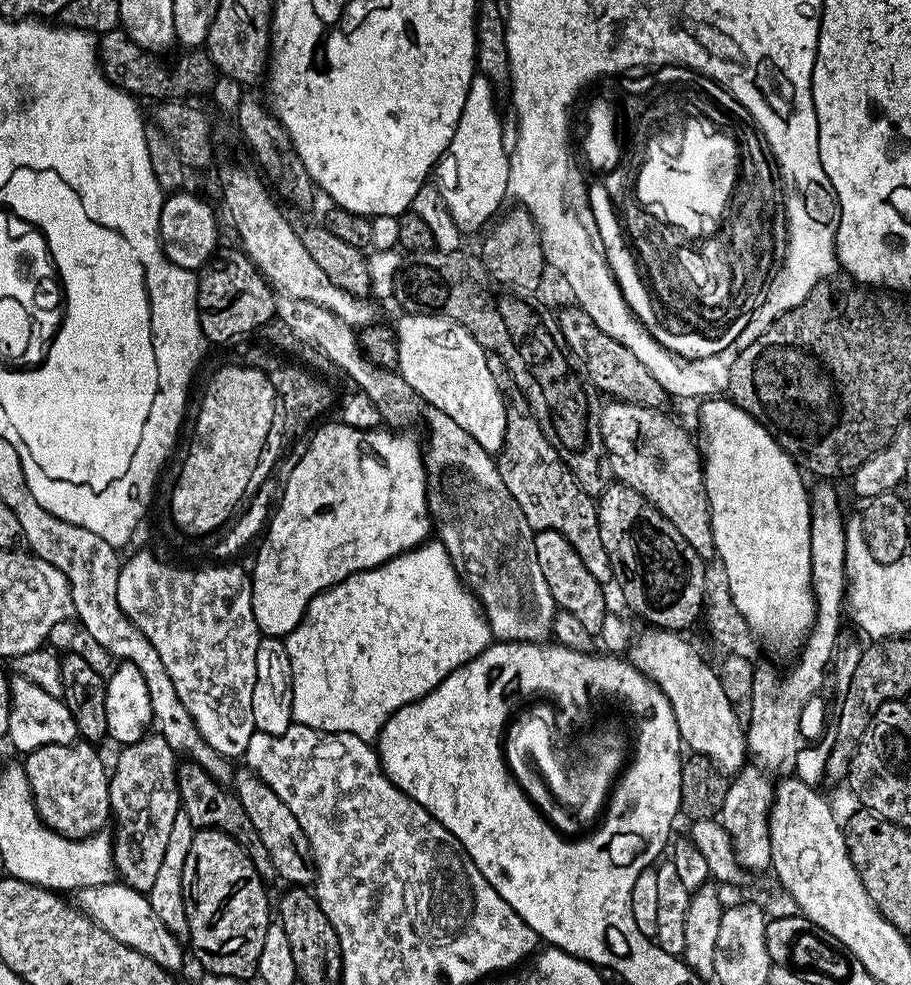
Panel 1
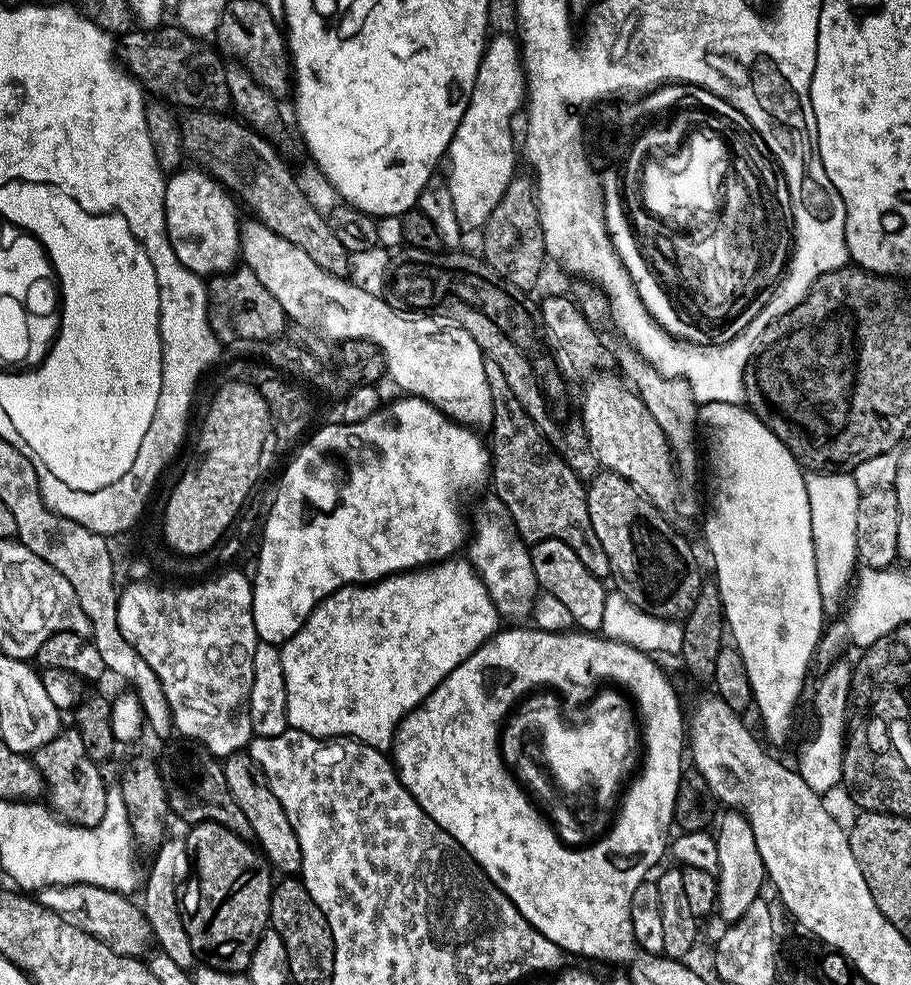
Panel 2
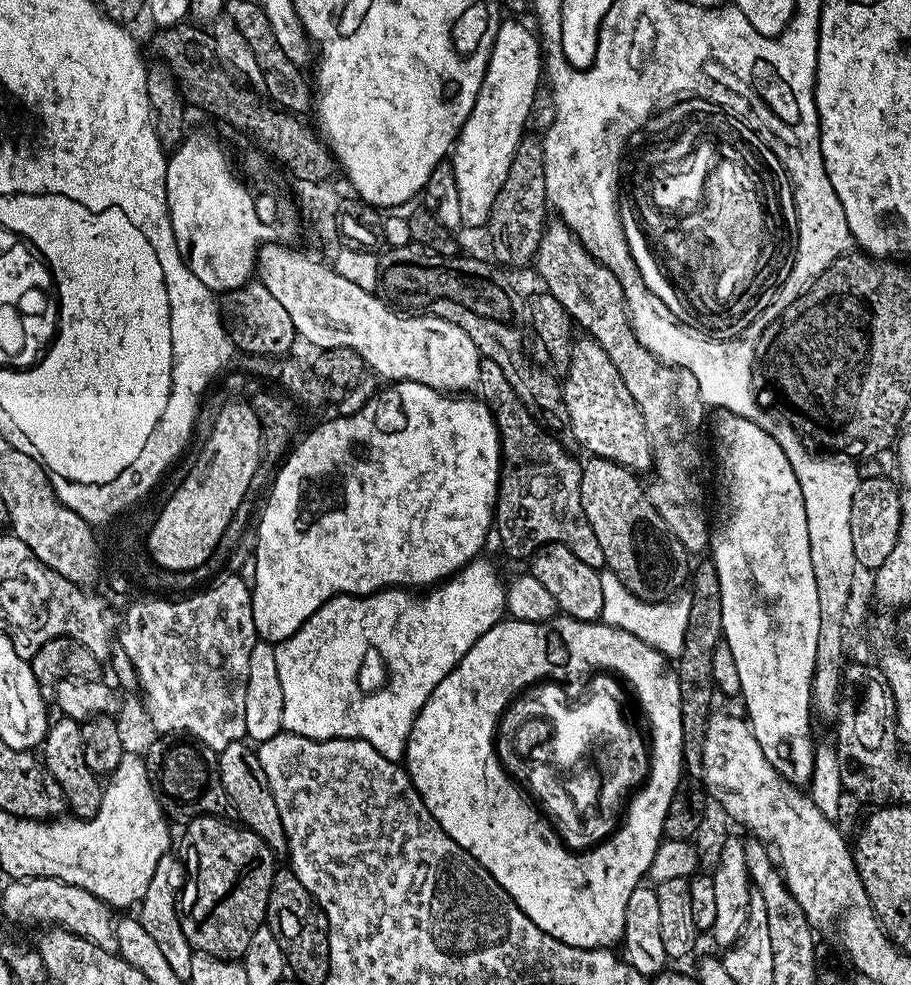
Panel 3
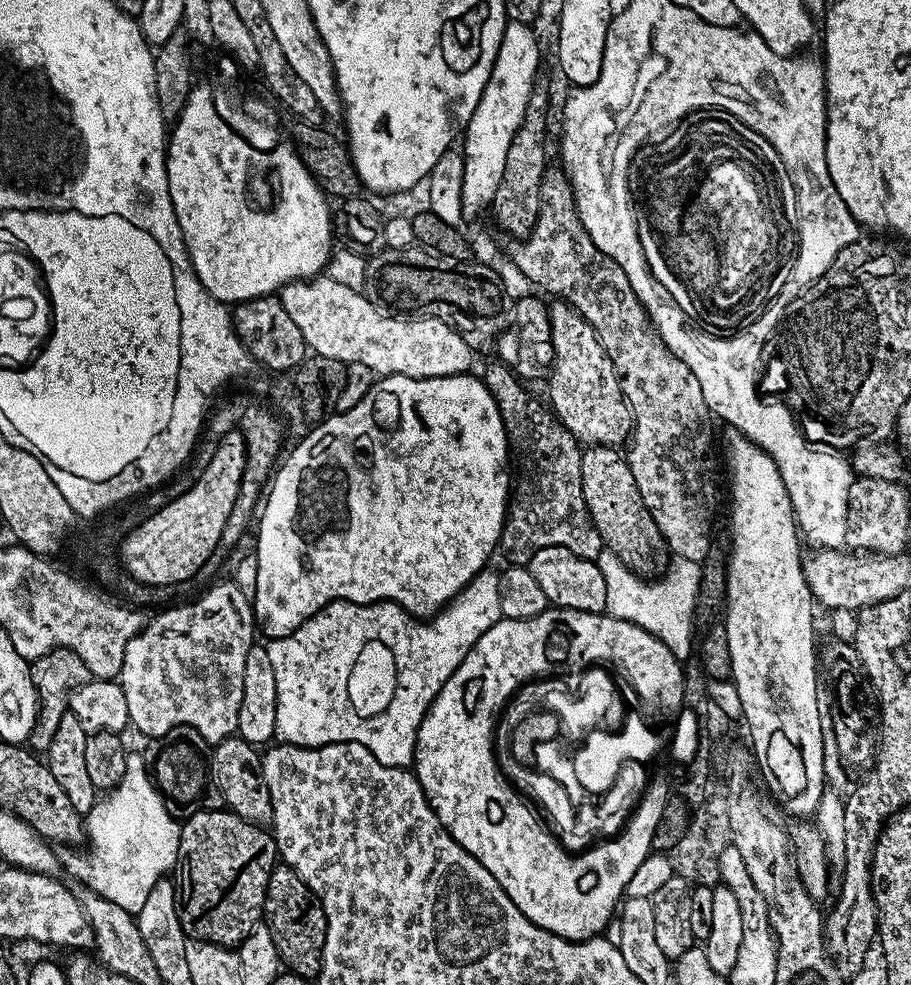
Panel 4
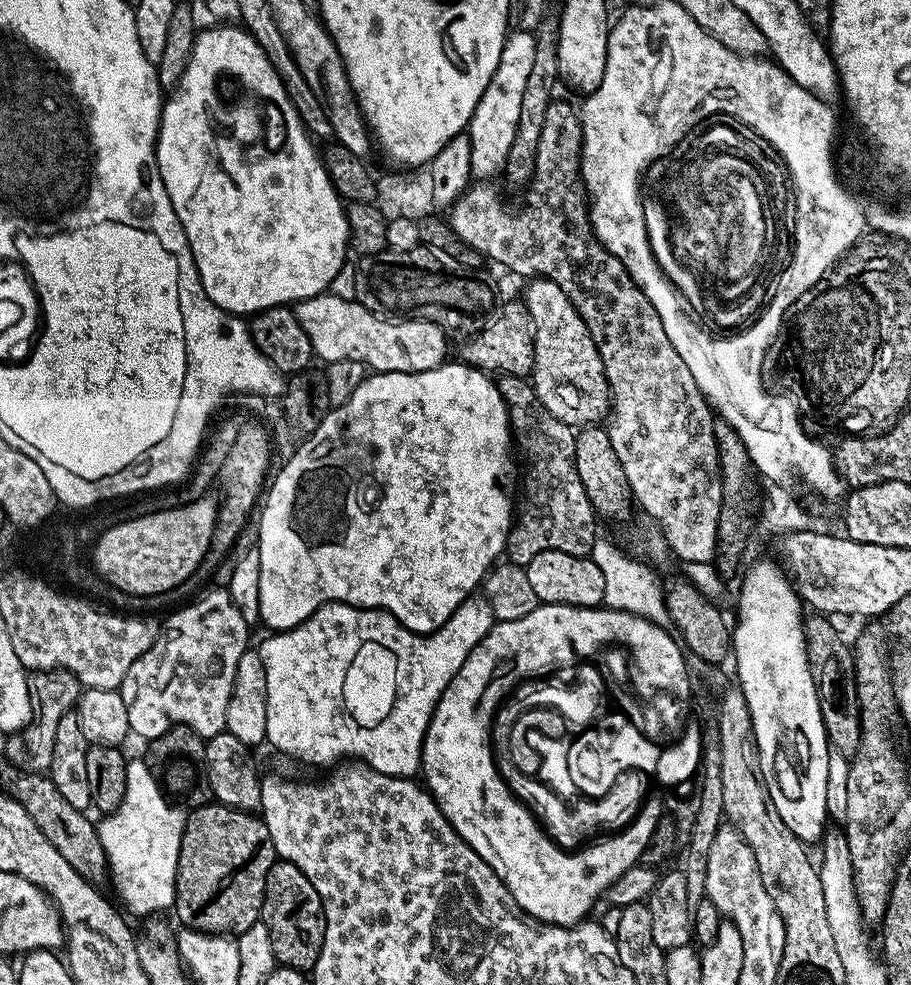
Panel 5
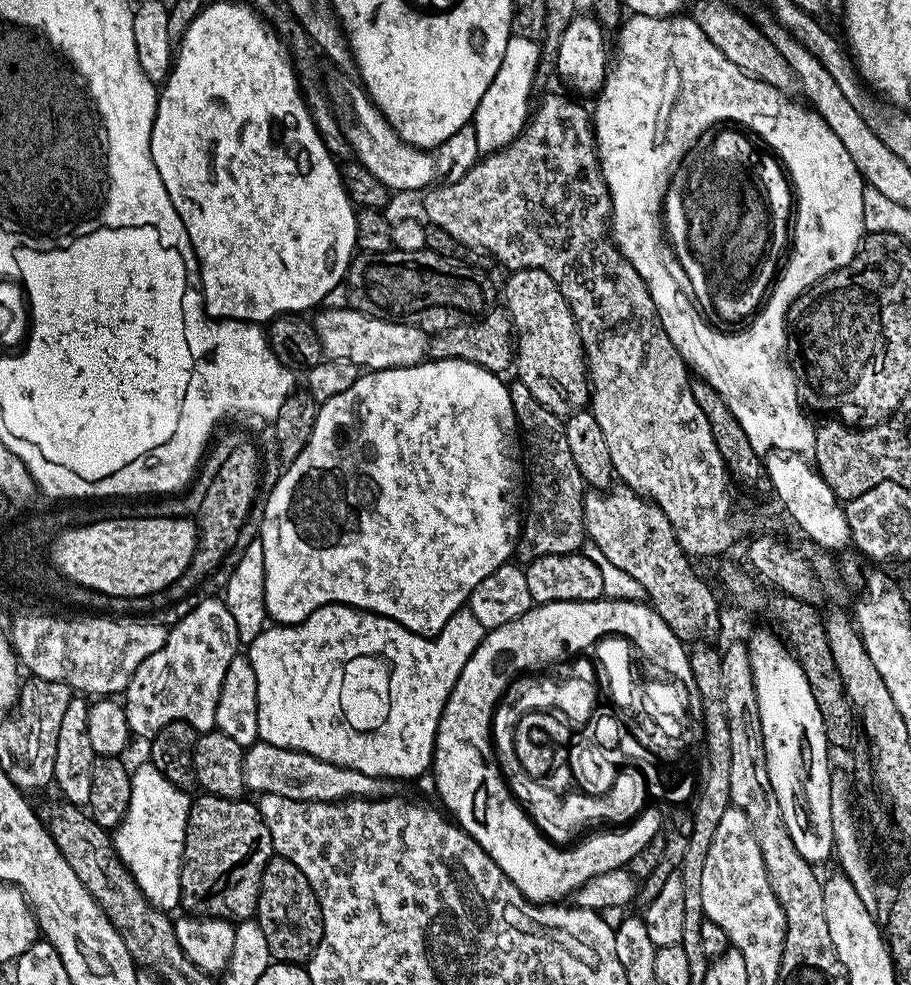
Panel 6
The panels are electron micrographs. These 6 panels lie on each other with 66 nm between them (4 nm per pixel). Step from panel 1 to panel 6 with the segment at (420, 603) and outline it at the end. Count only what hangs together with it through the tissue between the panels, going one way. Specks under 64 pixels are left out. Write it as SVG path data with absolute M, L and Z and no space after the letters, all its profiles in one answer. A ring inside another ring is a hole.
M327 604L322 606L318 610L314 610L307 616L300 624L286 624L283 626L270 626L265 627L262 632L254 638L252 644L247 645L246 655L250 666L254 666L254 678L258 678L258 734L260 740L265 744L273 744L279 748L289 748L295 752L305 752L310 754L314 758L322 758L326 762L336 764L339 768L353 768L358 770L362 774L370 774L371 776L382 776L393 782L399 782L399 780L412 780L415 776L420 776L429 771L432 767L432 755L434 754L434 746L436 745L436 731L438 730L438 722L440 721L440 715L442 710L446 706L446 702L450 698L450 690L454 690L454 682L458 682L458 674L462 674L462 666L466 666L466 662L470 662L470 654L474 654L474 650L482 642L482 638L485 634L485 629L482 626L482 622L478 622L478 618L474 618L474 614L471 610L461 610L456 612L450 618L450 622L446 622L446 626L442 626L442 630L436 636L419 636L414 634L410 630L406 630L398 622L394 622L388 616L380 616L376 612L366 612L362 608L352 608L348 604Z

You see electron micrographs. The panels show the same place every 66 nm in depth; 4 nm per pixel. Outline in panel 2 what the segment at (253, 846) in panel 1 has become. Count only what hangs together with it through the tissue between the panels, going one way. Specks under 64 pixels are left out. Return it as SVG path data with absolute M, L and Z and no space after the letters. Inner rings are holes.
M184 744L178 745L177 748L165 747L158 756L160 777L166 781L171 815L185 820L185 825L188 826L193 824L226 826L226 830L238 834L238 838L249 842L255 841L256 835L254 830L250 830L250 821L246 814L242 814L238 802L234 802L230 786L226 786L223 763L203 746Z

